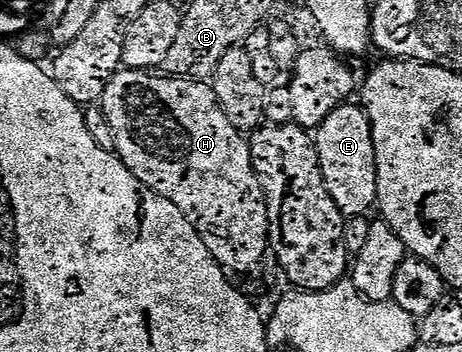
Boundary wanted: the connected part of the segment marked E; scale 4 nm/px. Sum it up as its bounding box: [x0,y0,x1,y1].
[316,102,378,218]

